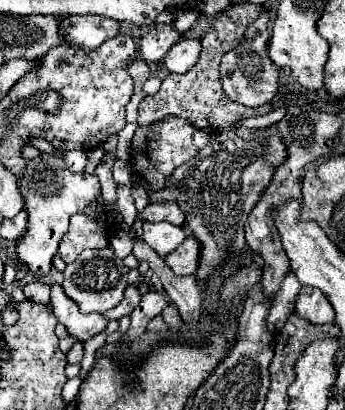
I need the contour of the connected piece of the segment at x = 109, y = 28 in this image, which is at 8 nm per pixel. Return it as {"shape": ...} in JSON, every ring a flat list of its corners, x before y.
{"shape":[[68,16,60,22,66,42,80,50,94,50,118,34,120,24,106,16]]}

